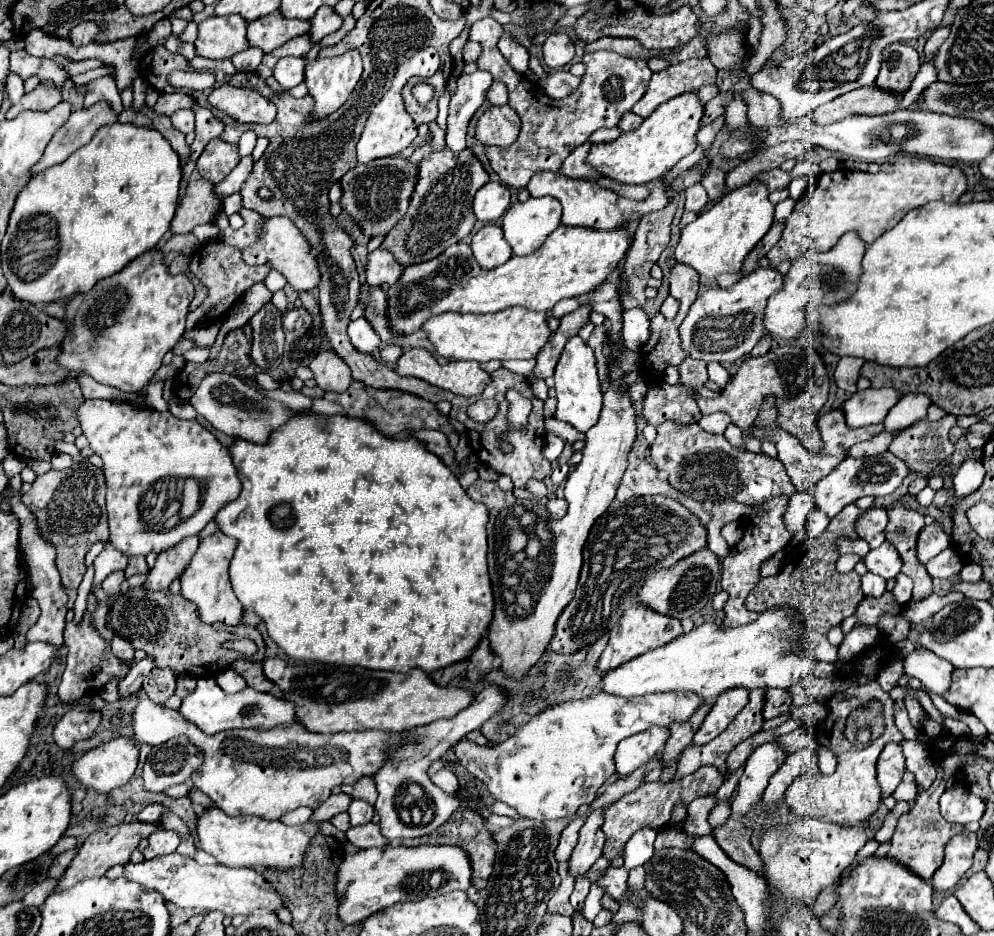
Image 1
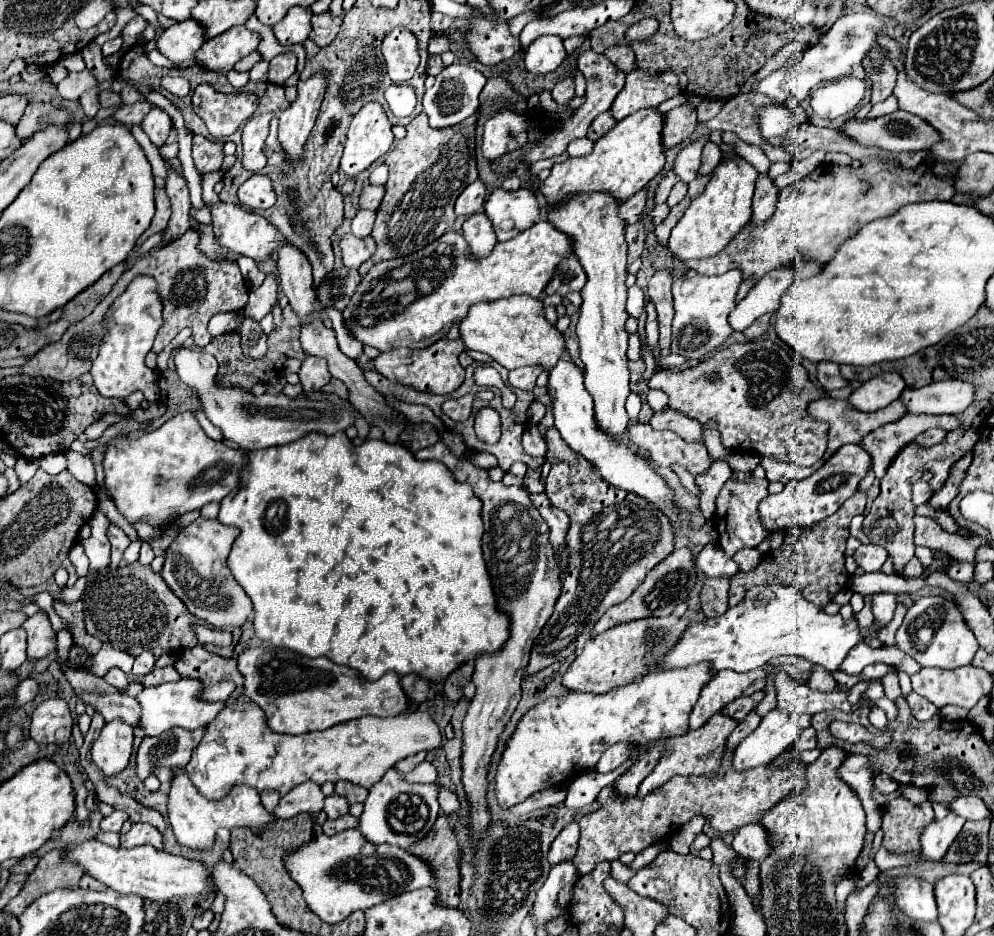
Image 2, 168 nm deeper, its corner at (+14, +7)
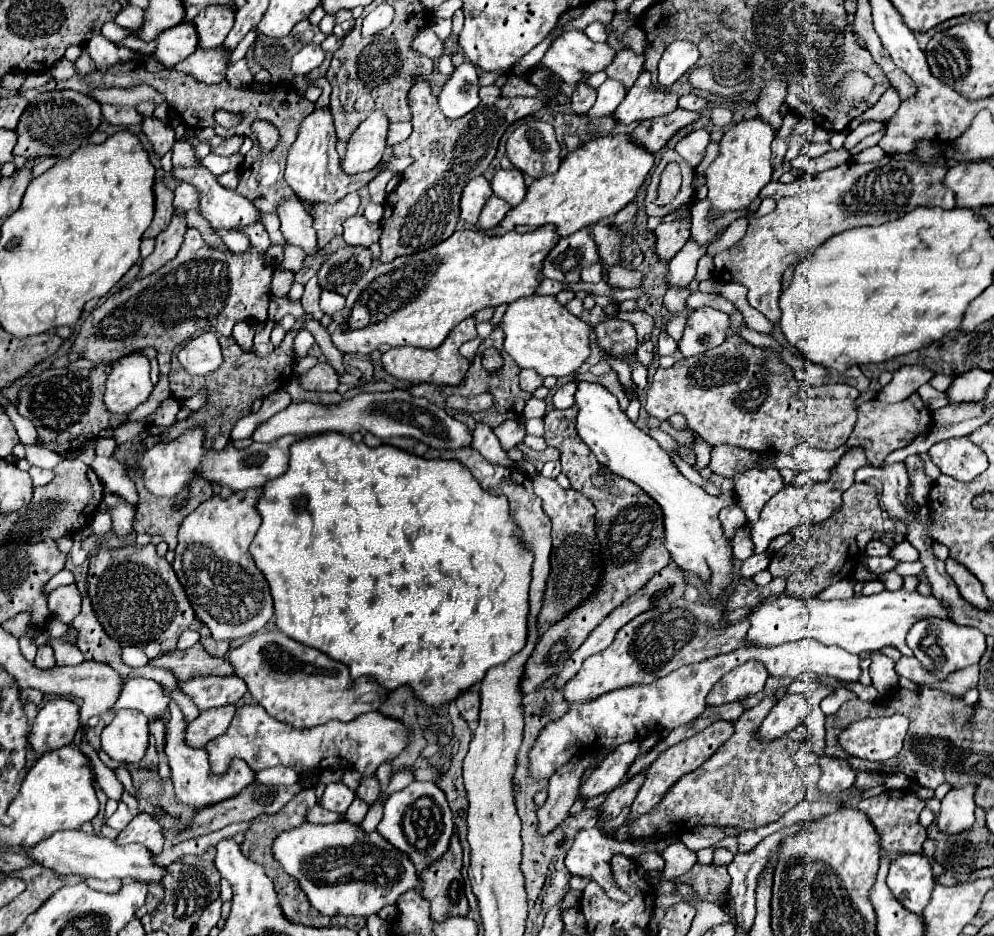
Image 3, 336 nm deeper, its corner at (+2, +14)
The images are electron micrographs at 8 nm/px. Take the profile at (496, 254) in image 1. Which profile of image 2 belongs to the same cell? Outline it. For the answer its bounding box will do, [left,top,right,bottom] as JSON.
[462,213,498,257]

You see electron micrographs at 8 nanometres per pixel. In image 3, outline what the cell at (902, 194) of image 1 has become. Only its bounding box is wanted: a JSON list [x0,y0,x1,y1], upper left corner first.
[690,158,956,320]

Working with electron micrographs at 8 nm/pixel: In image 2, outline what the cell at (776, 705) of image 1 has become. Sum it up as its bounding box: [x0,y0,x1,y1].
[722,691,766,721]

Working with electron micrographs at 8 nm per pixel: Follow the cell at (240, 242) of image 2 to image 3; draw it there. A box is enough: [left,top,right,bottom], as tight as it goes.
[172,168,258,230]

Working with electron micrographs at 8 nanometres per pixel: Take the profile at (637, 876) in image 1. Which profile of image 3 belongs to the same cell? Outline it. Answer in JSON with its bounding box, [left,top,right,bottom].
[660,842,698,880]

